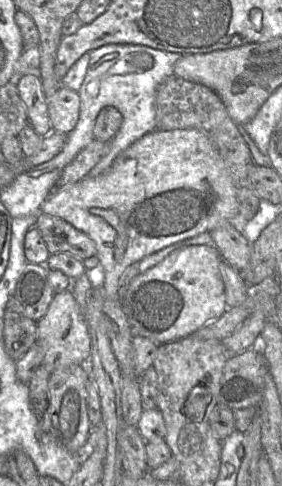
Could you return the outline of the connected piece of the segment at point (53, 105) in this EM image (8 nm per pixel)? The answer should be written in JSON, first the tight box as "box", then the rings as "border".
{"box":[46,86,80,134],"border":[[[61,86],[46,99],[52,130],[62,134],[70,133],[79,118],[80,99],[78,93]]]}

